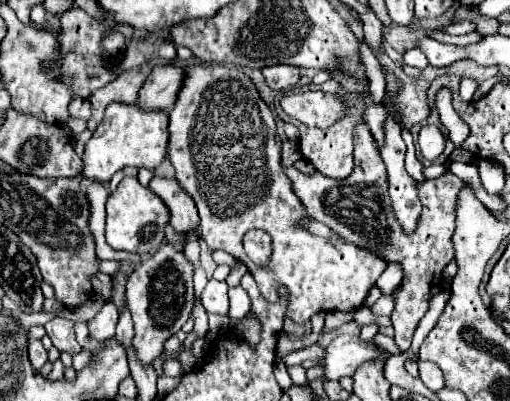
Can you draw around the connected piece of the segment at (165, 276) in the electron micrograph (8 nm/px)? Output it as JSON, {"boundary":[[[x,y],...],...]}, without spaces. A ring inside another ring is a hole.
{"boundary":[[[162,244],[160,250],[150,256],[130,278],[126,286],[128,310],[134,320],[134,346],[138,354],[152,354],[152,360],[160,354],[162,342],[176,334],[192,312],[192,264],[186,262],[182,252],[176,252],[170,244]]]}

